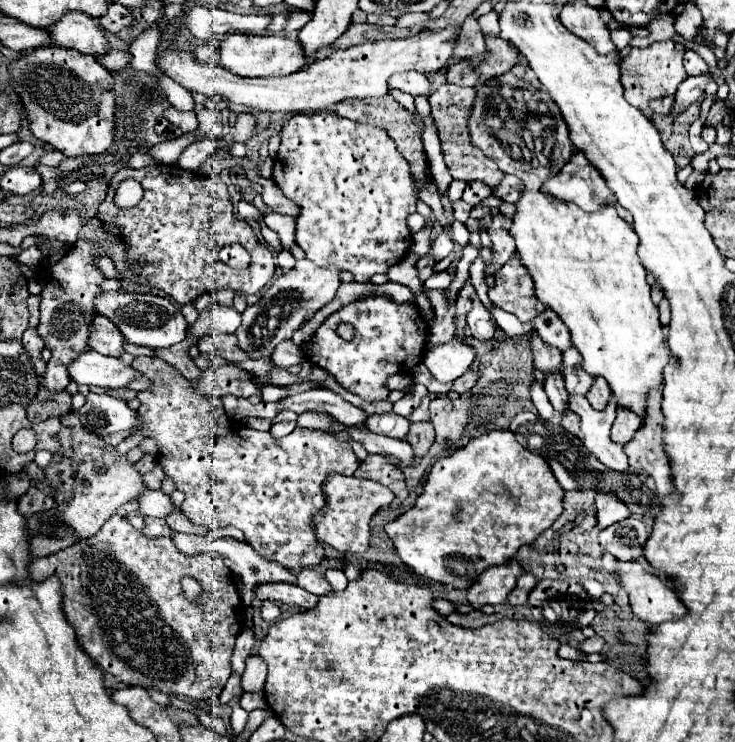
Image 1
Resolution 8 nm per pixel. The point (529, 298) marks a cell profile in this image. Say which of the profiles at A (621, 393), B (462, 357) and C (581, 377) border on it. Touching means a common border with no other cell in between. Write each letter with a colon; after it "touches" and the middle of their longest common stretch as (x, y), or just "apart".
A: touches (532, 279)
B: apart
C: apart

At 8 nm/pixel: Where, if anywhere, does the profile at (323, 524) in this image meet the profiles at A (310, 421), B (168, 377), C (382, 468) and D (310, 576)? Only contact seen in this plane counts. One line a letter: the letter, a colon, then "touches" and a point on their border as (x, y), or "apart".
A: apart
B: touches (324, 500)
C: touches (376, 481)
D: apart

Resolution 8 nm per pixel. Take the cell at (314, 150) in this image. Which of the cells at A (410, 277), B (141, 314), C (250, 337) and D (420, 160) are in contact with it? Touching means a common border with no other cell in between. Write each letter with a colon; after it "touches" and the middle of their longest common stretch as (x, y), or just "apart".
A: touches (397, 262)
B: apart
C: touches (323, 266)
D: touches (387, 135)

